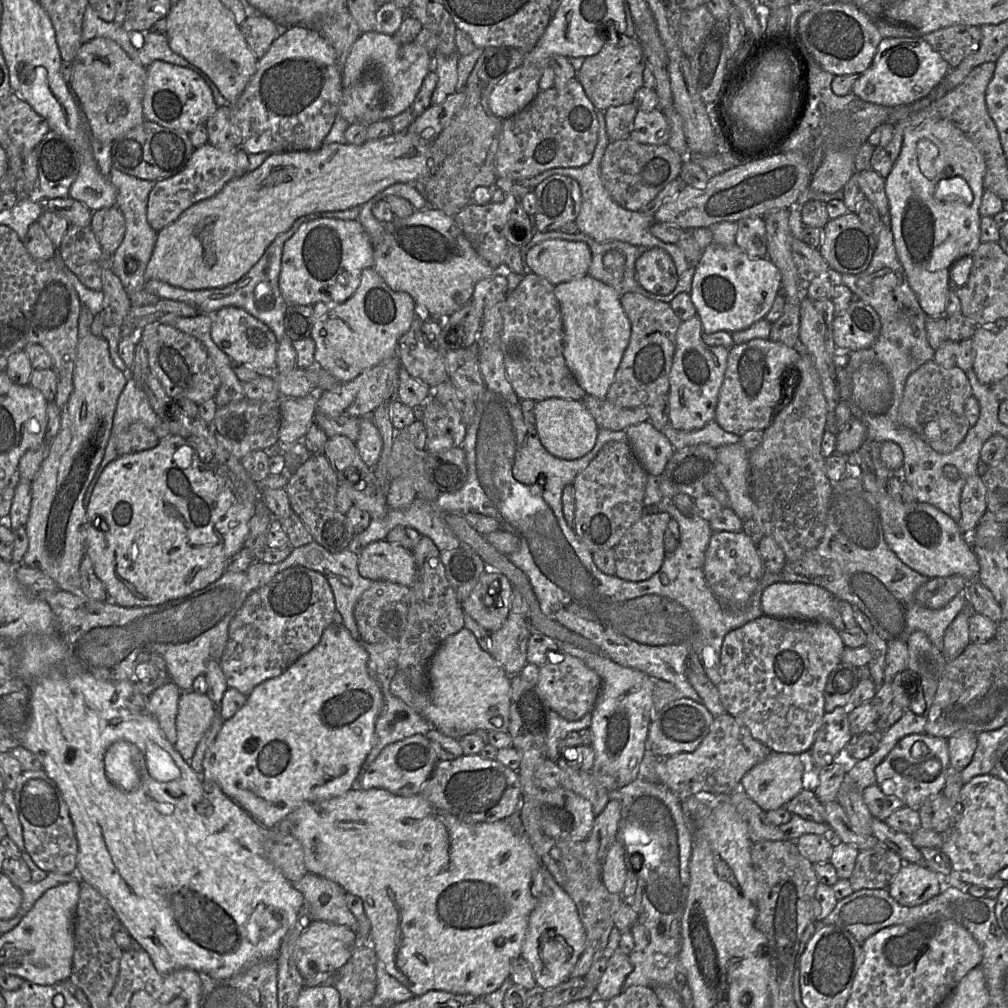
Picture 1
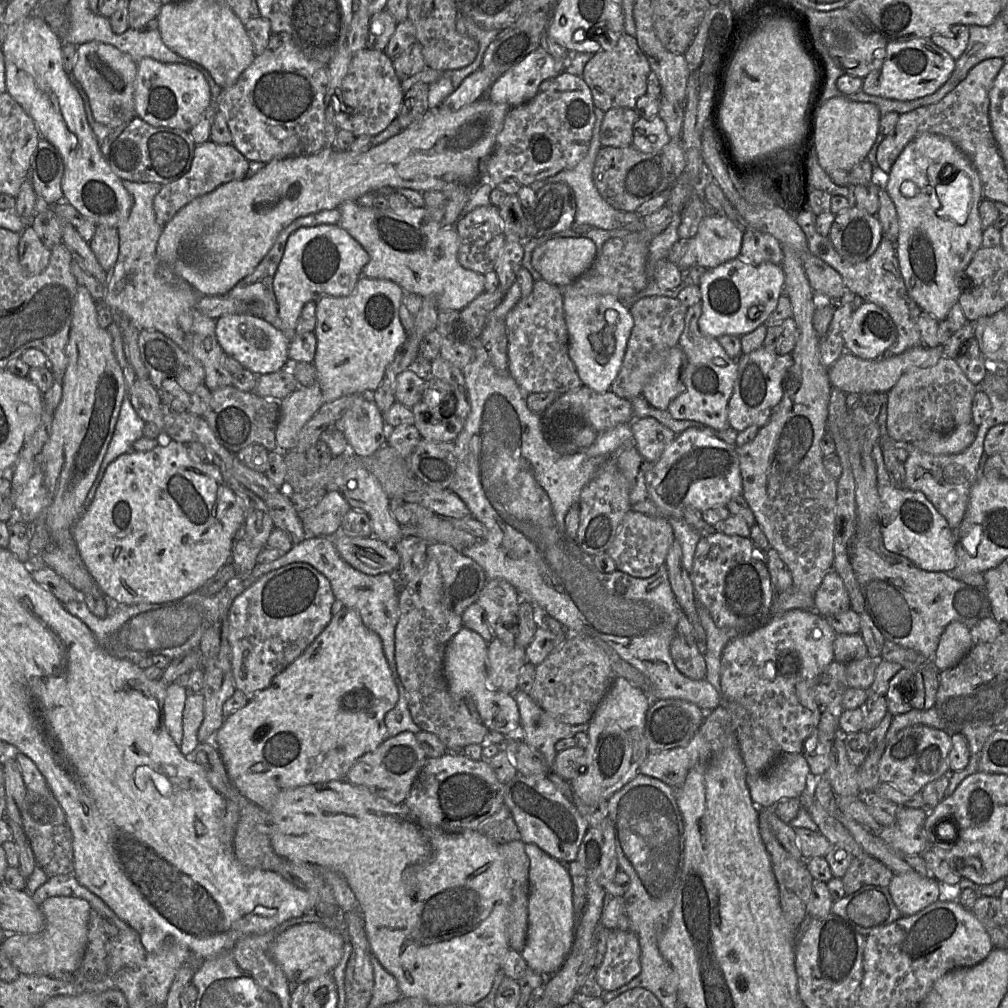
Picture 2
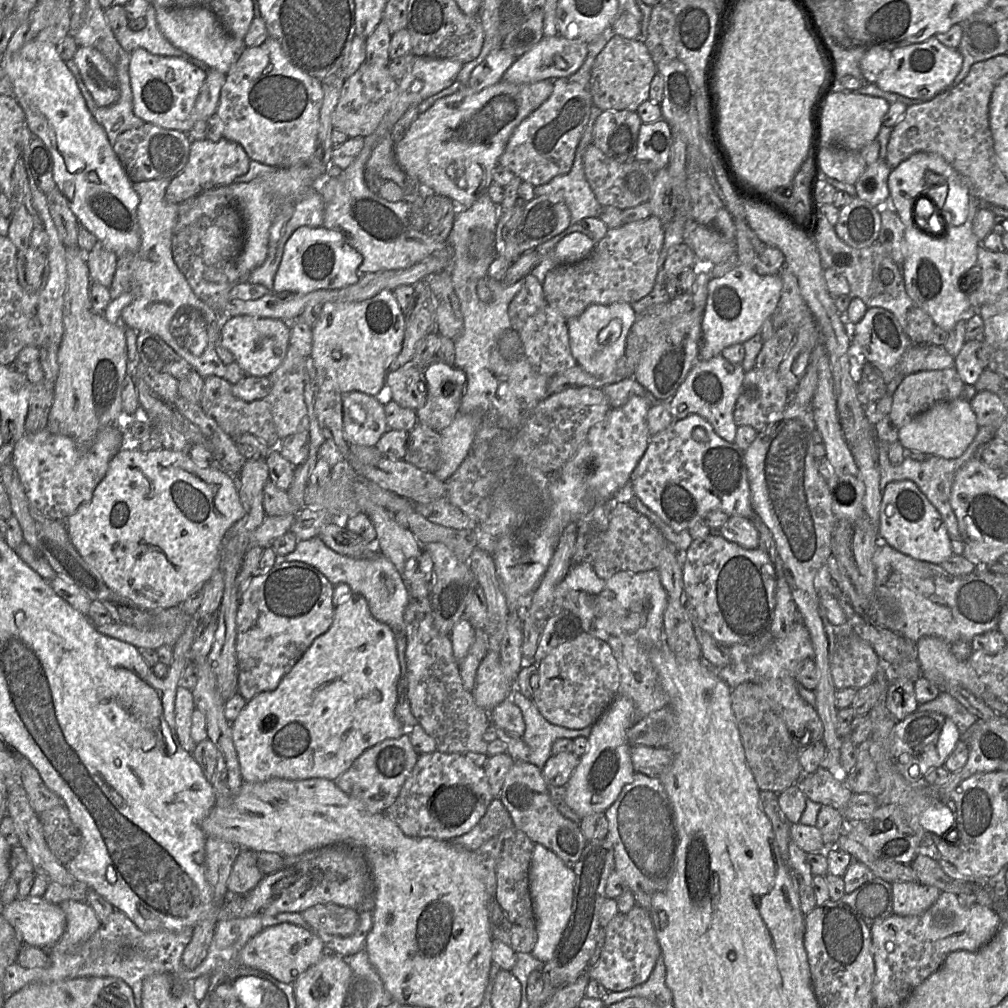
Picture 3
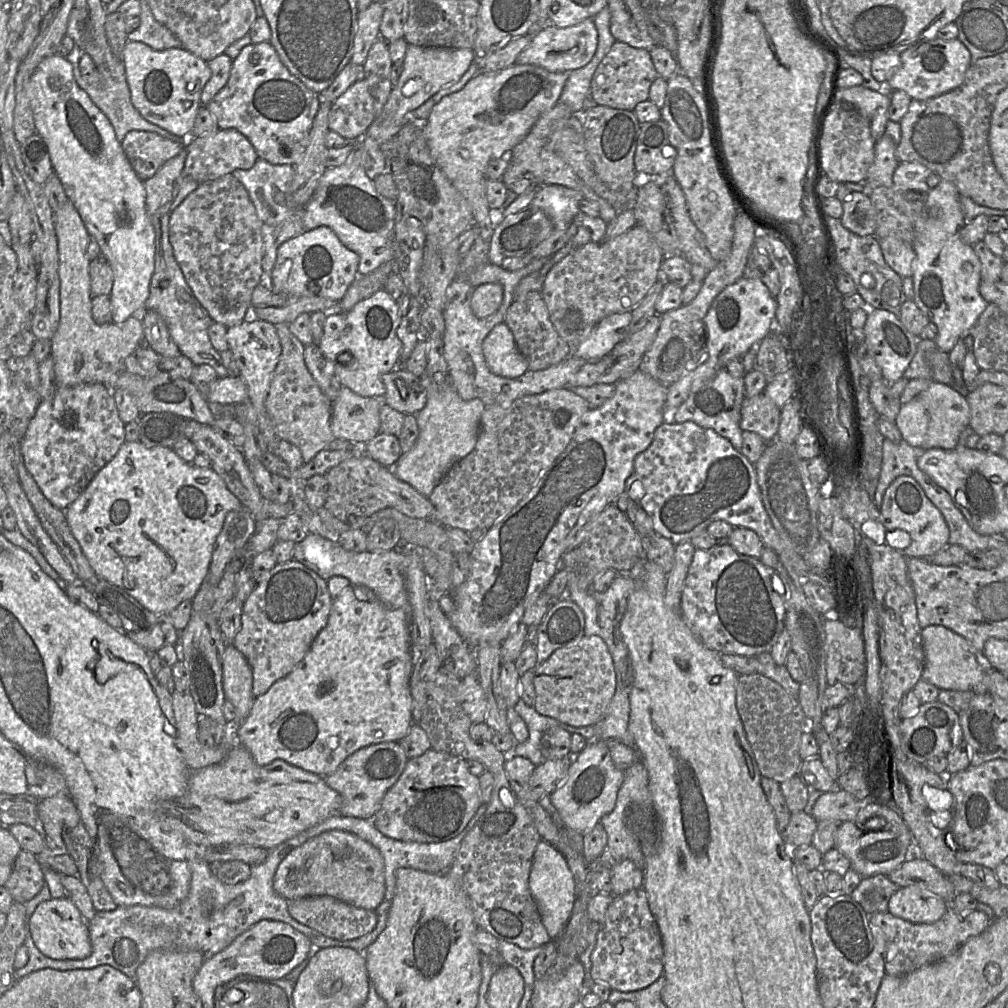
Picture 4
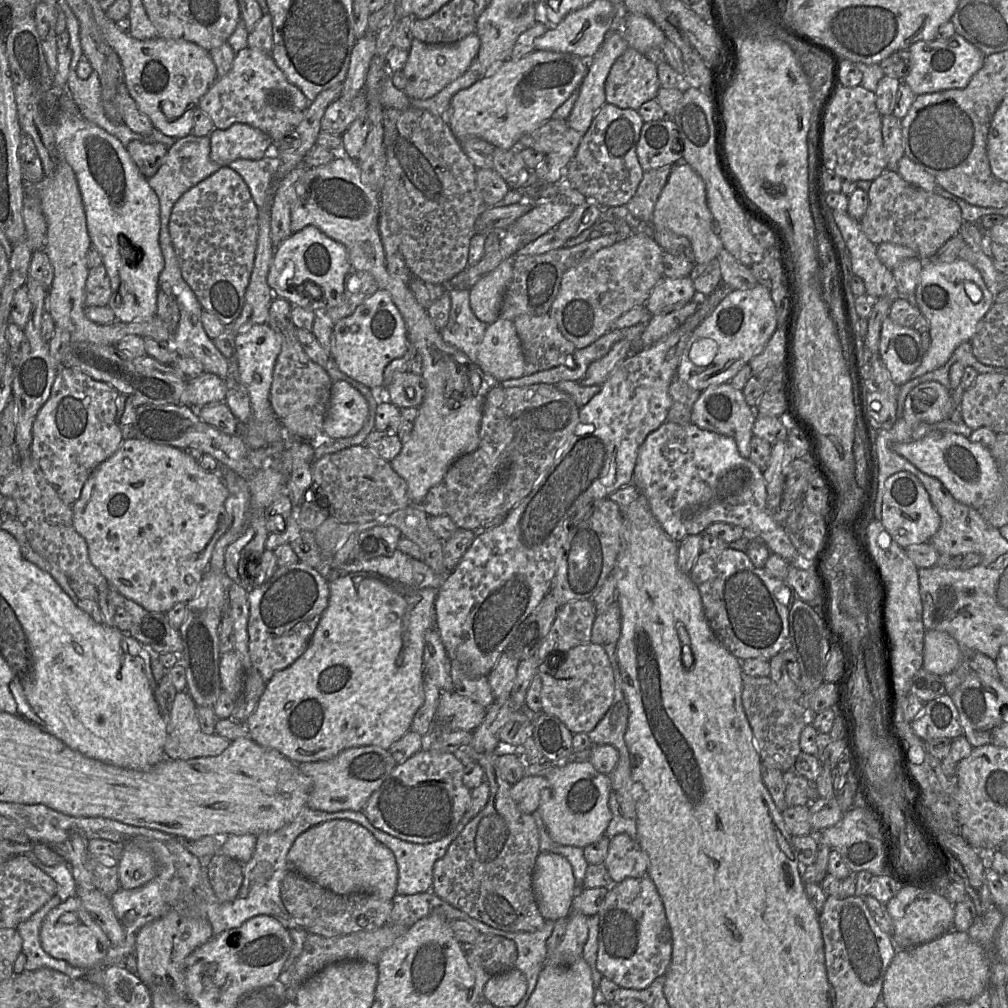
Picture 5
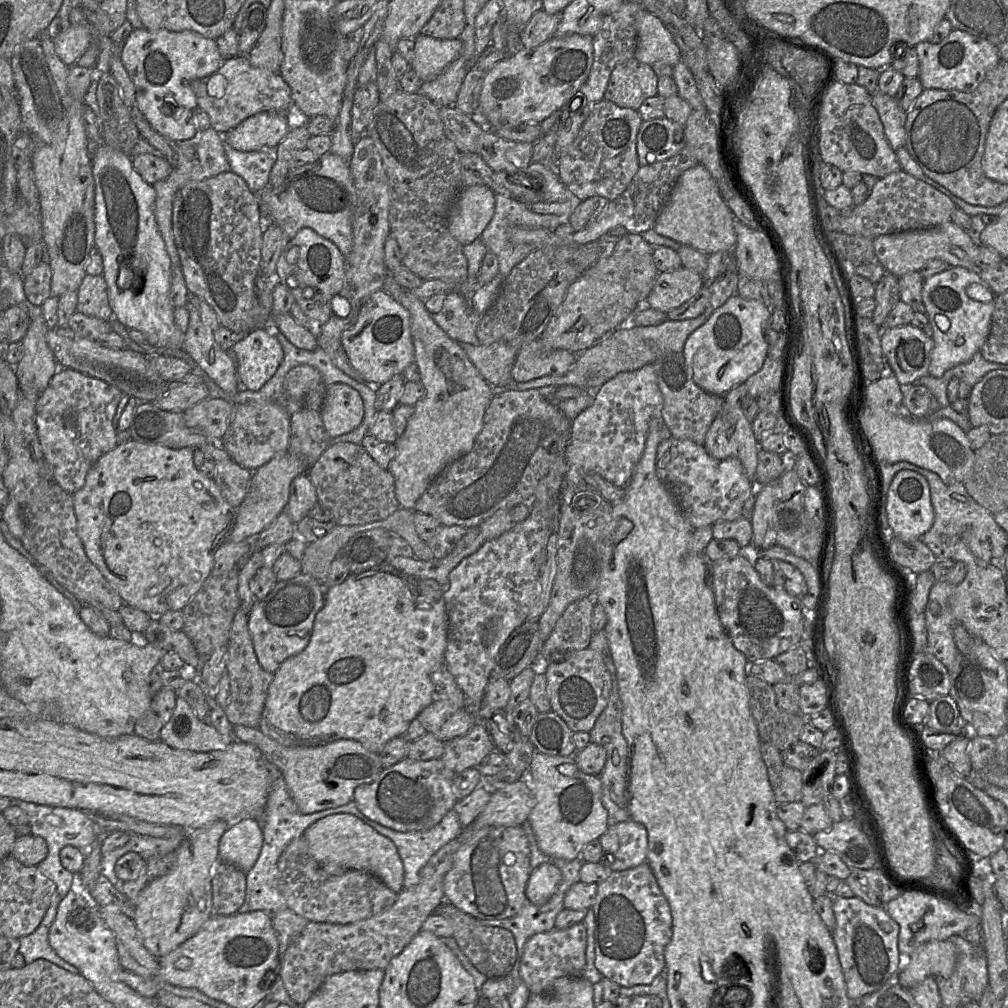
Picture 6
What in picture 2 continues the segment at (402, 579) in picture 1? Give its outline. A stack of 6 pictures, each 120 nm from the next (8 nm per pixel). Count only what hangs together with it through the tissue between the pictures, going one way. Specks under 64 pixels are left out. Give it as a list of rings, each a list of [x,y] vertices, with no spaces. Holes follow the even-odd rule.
[[[340,531],[332,535],[332,542],[347,563],[365,574],[394,573],[399,569],[400,556],[396,549],[373,535],[352,537]]]

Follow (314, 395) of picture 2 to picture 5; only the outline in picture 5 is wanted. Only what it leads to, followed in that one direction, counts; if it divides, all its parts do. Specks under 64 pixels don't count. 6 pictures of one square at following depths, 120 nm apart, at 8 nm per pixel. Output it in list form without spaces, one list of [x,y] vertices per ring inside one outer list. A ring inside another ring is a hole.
[[[378,289],[364,299],[348,317],[338,321],[331,332],[331,359],[338,369],[369,389],[383,384],[385,367],[407,351],[405,322],[386,290]]]

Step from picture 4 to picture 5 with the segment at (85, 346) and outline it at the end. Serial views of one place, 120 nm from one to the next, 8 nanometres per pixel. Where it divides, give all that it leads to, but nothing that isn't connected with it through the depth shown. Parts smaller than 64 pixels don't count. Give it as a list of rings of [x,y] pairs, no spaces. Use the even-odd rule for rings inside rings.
[[[61,159],[53,176],[45,176],[38,183],[37,194],[47,224],[45,252],[53,267],[53,281],[46,296],[46,310],[49,311],[55,327],[70,334],[71,342],[88,342],[115,346],[127,335],[152,338],[156,341],[171,341],[172,333],[158,317],[140,319],[130,323],[115,321],[109,325],[91,322],[84,314],[85,284],[89,272],[86,253],[92,244],[86,225],[82,197],[75,173],[71,166]]]

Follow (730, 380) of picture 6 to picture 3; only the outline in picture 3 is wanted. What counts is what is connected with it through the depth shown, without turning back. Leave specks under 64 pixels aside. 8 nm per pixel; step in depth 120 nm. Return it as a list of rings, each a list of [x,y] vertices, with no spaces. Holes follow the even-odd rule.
[[[739,264],[722,277],[710,279],[702,314],[698,359],[709,360],[721,355],[724,348],[743,344],[759,333],[764,321],[777,309],[781,291],[779,274],[759,275],[744,264]]]

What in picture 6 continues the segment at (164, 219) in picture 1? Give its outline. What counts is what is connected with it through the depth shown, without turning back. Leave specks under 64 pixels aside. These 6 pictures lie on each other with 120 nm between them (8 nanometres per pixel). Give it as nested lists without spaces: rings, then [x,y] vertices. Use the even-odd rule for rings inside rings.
[[[257,113],[222,135],[232,148],[242,152],[275,149],[290,130],[287,113]]]

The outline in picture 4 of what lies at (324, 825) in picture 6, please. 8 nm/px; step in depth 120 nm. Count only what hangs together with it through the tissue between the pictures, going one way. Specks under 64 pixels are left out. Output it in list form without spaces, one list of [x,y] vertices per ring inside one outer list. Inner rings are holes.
[[[329,830],[294,848],[279,864],[274,890],[287,901],[330,896],[357,908],[375,910],[385,896],[385,866],[380,851],[357,835]]]

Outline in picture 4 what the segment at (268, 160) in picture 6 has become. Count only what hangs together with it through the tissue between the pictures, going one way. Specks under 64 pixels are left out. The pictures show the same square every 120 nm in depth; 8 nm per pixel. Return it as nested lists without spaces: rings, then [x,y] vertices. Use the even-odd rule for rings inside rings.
[[[258,158],[250,169],[236,169],[231,174],[246,188],[257,216],[261,223],[264,244],[262,258],[262,282],[265,274],[270,274],[276,262],[278,247],[286,240],[304,232],[302,209],[294,209],[287,205],[287,191],[294,176],[294,166],[289,164],[271,164]]]

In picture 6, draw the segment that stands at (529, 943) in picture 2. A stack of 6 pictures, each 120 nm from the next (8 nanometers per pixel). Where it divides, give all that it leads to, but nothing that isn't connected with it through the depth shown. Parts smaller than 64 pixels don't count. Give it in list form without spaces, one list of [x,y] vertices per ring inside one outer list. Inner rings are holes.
[[[542,863],[531,871],[526,896],[534,905],[544,905],[556,891],[562,874],[551,863]]]

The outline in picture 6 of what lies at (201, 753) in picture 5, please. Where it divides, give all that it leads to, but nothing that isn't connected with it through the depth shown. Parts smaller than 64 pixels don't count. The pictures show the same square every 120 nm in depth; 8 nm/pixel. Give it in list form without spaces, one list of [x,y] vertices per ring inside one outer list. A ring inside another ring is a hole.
[[[177,696],[170,720],[160,732],[160,741],[173,749],[194,752],[225,750],[232,739],[200,721],[188,703]]]

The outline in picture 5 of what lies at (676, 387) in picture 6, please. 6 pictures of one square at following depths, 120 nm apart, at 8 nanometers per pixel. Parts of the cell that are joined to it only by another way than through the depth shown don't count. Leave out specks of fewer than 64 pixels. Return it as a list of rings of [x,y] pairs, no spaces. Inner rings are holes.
[[[677,376],[673,377],[669,385],[671,406],[666,421],[676,424],[691,423],[692,408],[702,391],[692,389]]]

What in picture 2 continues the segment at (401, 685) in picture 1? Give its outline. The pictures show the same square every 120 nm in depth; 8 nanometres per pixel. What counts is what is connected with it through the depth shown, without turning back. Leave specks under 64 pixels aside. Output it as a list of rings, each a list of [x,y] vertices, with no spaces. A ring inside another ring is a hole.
[[[462,627],[447,645],[444,657],[444,676],[450,694],[456,700],[472,700],[483,724],[490,730],[504,734],[507,739],[524,740],[524,731],[521,726],[520,713],[514,698],[505,692],[491,690],[487,686],[488,680],[488,643],[475,631]]]

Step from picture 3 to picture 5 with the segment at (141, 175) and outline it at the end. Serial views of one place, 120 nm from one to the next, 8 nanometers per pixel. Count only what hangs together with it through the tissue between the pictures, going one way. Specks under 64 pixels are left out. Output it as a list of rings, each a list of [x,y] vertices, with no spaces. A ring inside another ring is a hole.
[[[138,140],[131,141],[125,148],[146,178],[151,178],[157,173],[168,152],[168,147],[162,143]]]

